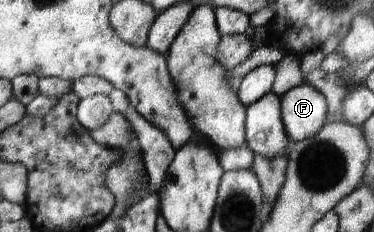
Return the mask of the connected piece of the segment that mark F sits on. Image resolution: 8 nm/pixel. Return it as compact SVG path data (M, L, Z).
M305 82L284 93L281 101L283 122L291 143L315 136L329 120L325 97Z

